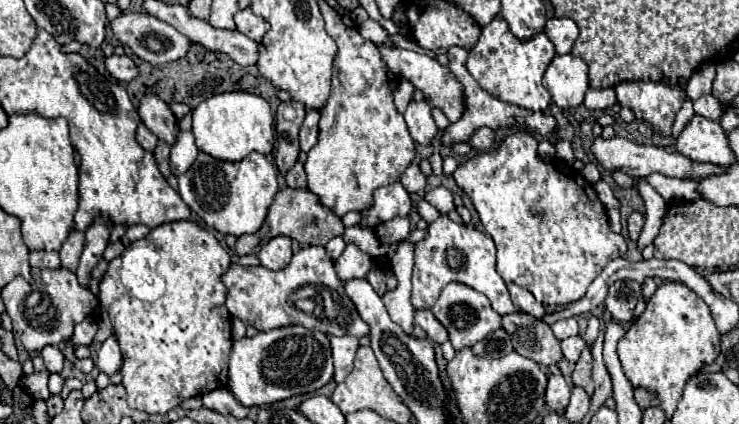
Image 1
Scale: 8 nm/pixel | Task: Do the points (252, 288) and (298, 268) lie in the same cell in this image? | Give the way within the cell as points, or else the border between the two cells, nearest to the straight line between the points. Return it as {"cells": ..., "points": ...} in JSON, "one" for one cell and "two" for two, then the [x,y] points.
{"cells":"one","points":[[269,295]]}

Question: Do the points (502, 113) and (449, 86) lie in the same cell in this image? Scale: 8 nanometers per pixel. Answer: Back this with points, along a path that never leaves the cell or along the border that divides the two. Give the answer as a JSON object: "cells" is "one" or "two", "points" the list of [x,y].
{"cells":"two","points":[[449,67],[454,78],[462,85],[464,93],[464,112],[462,112],[462,116],[460,116],[457,122],[451,123]]}

